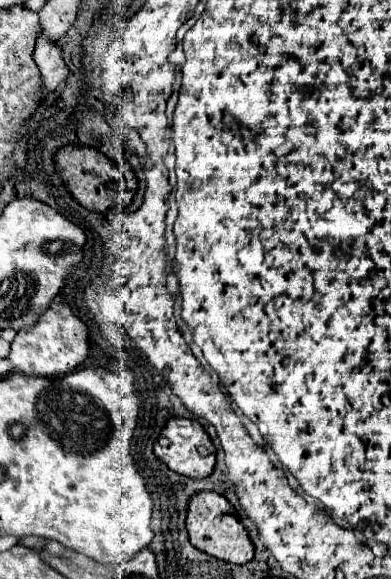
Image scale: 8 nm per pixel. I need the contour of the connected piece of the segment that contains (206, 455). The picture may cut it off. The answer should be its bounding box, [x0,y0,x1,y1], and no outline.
[154,417,216,479]

